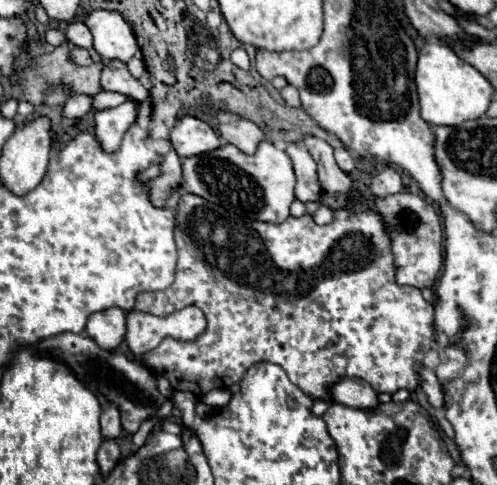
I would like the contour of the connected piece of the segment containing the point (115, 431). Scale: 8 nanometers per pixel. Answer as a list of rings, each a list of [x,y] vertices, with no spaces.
[[[110,403],[110,407],[102,413],[100,425],[102,425],[102,435],[104,437],[108,437],[108,439],[120,437],[122,425],[120,425],[120,411],[118,411],[116,403]]]

